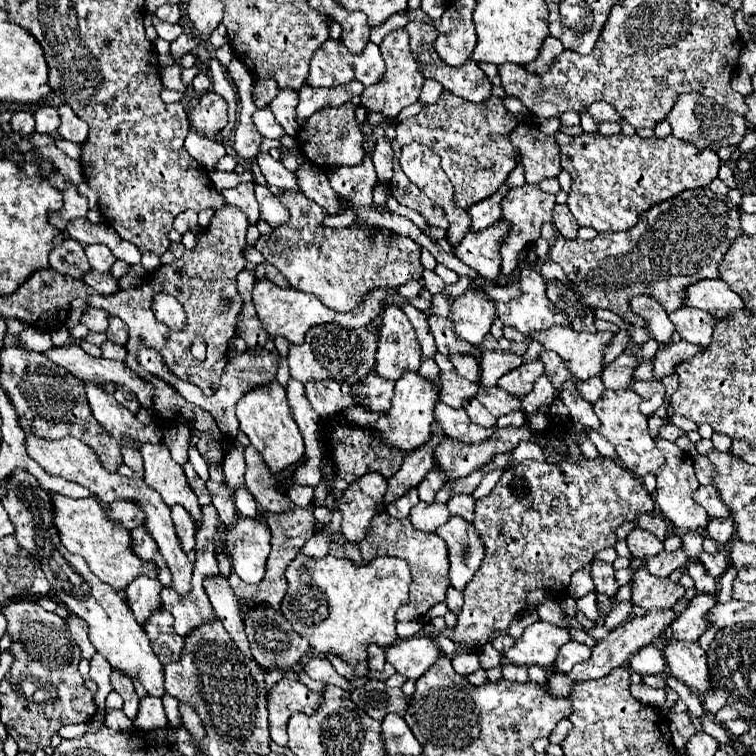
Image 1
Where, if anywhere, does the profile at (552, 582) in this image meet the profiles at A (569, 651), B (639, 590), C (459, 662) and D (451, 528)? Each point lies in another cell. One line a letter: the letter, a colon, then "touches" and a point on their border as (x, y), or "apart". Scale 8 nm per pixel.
A: apart
B: apart
C: touches (467, 650)
D: touches (482, 557)

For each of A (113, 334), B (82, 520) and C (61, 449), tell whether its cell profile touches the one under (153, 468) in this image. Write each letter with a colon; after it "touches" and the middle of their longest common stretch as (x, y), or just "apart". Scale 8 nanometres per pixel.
A: apart
B: apart
C: touches (147, 484)

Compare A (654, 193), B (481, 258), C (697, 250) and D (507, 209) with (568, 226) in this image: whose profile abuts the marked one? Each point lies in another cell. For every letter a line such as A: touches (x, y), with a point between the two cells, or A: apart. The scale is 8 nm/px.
A: touches (572, 215)
B: apart
C: touches (566, 237)
D: touches (552, 212)

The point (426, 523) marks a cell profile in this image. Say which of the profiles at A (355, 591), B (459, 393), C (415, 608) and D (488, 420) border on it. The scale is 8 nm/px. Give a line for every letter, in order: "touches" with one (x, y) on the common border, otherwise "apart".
A: apart
B: apart
C: touches (418, 529)
D: apart

